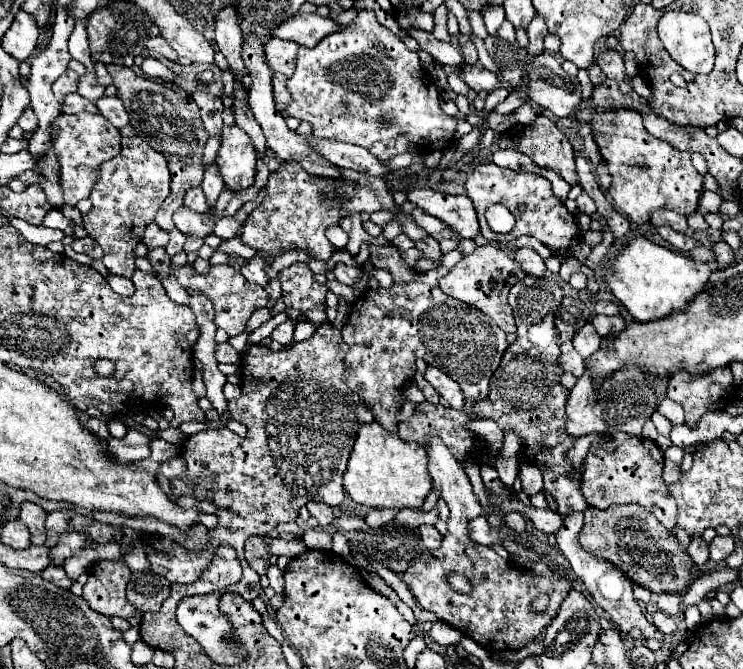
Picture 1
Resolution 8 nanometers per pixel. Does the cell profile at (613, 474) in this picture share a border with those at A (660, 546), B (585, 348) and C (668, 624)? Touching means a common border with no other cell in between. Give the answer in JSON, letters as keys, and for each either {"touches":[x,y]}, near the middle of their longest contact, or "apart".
{"A":{"touches":[639,507]},"B":"apart","C":"apart"}

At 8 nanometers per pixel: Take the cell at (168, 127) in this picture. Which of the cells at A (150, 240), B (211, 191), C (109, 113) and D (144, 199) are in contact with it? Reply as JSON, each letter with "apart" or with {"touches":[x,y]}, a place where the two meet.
{"A":{"touches":[165,231]},"B":{"touches":[202,176]},"C":{"touches":[124,107]},"D":{"touches":[168,170]}}

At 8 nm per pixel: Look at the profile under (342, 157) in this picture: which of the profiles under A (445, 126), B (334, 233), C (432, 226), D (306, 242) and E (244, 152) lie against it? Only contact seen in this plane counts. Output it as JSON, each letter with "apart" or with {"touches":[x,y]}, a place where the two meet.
{"A":{"touches":[349,143]},"B":"apart","C":"apart","D":{"touches":[361,171]},"E":"apart"}

